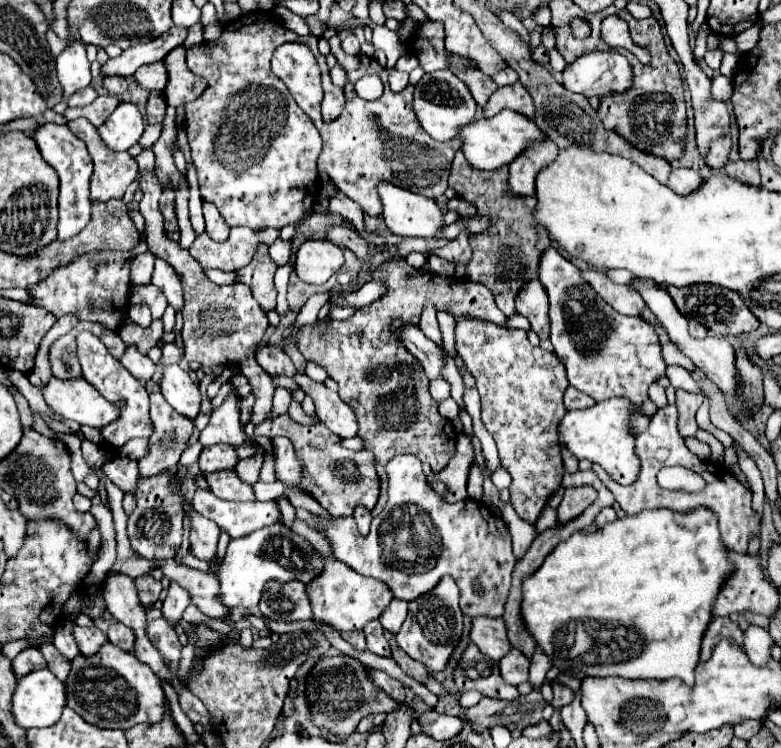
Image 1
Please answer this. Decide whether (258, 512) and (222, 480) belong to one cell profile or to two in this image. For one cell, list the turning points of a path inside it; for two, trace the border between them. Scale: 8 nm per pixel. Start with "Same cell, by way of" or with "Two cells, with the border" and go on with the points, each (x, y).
Two cells, with the border (210, 490), (217, 497), (219, 497), (219, 499), (224, 499), (225, 501), (253, 502), (256, 500)

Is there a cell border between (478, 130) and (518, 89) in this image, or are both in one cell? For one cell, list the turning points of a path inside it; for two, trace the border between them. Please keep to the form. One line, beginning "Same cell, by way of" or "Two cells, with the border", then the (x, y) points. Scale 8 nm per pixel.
Two cells, with the border (485, 118), (494, 117), (505, 109), (510, 109), (521, 115), (533, 118)

